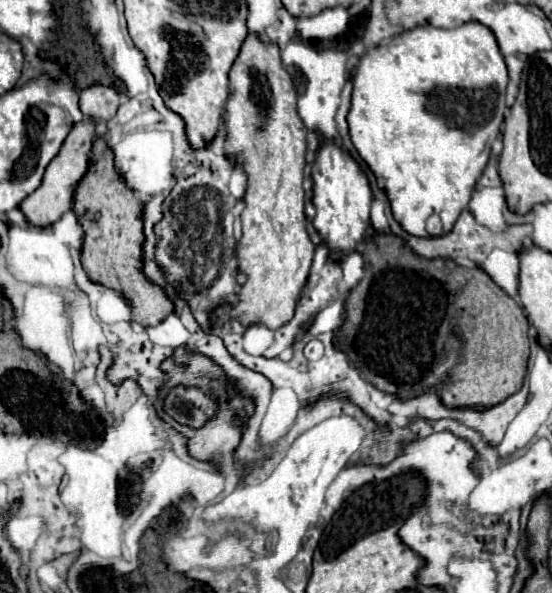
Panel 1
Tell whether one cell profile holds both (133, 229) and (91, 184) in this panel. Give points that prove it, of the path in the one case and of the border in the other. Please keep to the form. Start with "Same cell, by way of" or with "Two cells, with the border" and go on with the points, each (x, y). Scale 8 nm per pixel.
Same cell, by way of (130, 221), (109, 204)

